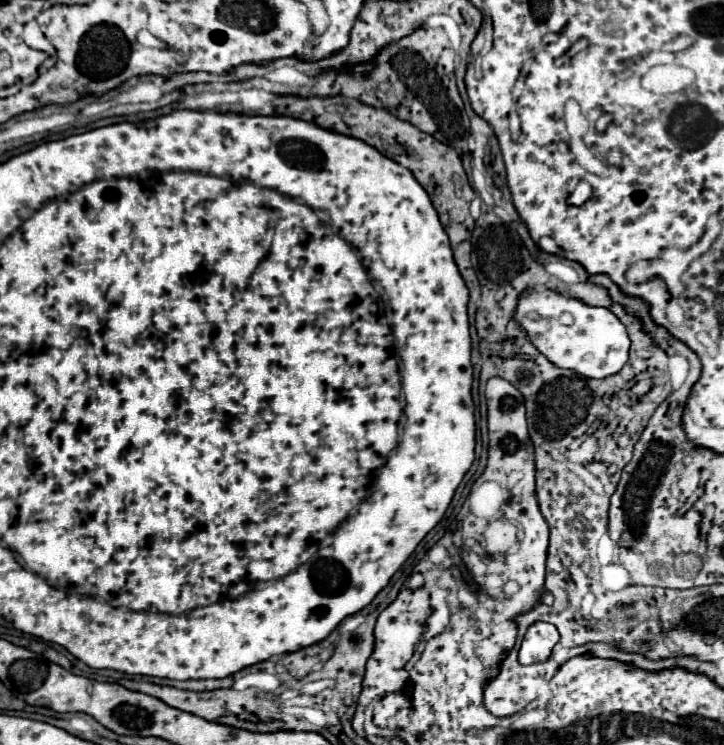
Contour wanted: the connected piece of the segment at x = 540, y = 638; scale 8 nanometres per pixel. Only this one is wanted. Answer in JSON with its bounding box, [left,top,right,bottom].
[519,622,559,664]

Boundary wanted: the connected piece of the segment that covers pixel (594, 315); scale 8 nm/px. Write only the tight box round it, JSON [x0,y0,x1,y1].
[515,290,629,378]

